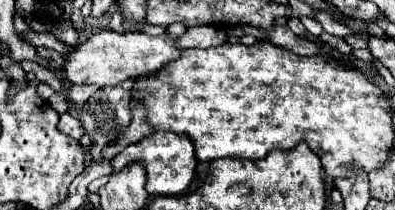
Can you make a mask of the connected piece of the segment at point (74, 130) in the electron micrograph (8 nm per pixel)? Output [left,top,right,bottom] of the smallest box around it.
[58,113,84,139]

